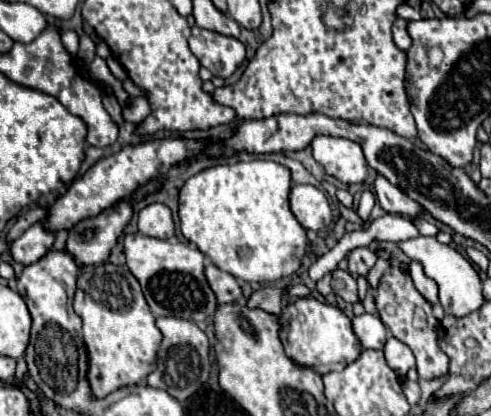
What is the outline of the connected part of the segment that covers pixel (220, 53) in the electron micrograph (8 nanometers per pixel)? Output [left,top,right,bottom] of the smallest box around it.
[189,26,245,78]

